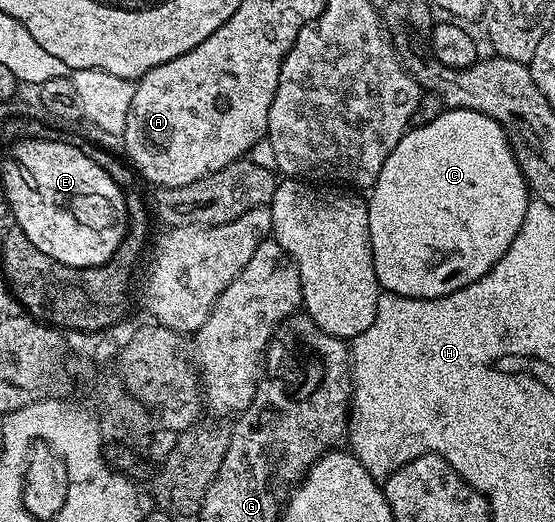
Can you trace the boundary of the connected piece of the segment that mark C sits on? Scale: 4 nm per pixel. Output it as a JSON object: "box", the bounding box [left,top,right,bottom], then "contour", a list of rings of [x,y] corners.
{"box":[367,110,531,300],"contour":[[[475,110],[445,116],[444,119],[437,120],[436,123],[429,125],[429,127],[425,125],[419,126],[418,128],[410,127],[405,136],[399,138],[395,150],[391,150],[391,154],[387,154],[387,162],[383,162],[383,170],[379,170],[379,174],[373,180],[371,191],[373,191],[373,193],[367,196],[367,203],[369,205],[367,226],[369,227],[369,245],[371,246],[371,254],[373,255],[373,265],[375,266],[375,274],[377,275],[377,283],[384,291],[394,292],[395,294],[406,296],[407,298],[419,298],[420,300],[434,300],[435,298],[443,298],[447,294],[455,294],[455,290],[463,290],[463,286],[471,286],[471,282],[475,282],[479,278],[483,278],[487,275],[495,266],[495,262],[499,262],[499,258],[503,258],[503,254],[507,254],[507,246],[511,246],[511,242],[515,242],[515,234],[519,234],[519,226],[523,226],[523,218],[527,214],[527,206],[531,199],[529,186],[525,183],[523,174],[519,170],[519,162],[511,150],[509,139],[505,137],[504,130],[499,126],[499,122],[495,122],[491,118],[487,118]]]}

